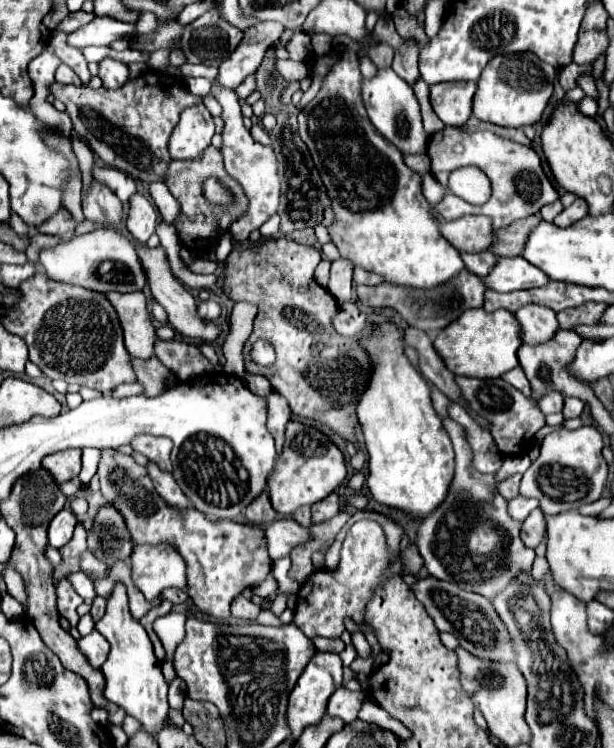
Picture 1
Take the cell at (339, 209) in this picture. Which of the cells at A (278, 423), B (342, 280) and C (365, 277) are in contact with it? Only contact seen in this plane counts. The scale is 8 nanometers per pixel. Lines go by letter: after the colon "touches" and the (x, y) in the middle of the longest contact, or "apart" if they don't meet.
A: apart
B: touches (348, 260)
C: touches (371, 271)

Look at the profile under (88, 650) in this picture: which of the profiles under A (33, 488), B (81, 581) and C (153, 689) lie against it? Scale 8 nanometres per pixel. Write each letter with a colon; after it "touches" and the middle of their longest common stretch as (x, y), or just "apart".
A: touches (85, 658)
B: apart
C: touches (108, 644)

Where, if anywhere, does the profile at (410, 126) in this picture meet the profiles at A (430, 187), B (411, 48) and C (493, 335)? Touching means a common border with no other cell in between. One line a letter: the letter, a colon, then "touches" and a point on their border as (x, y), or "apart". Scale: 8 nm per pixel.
A: apart
B: touches (400, 77)
C: apart

